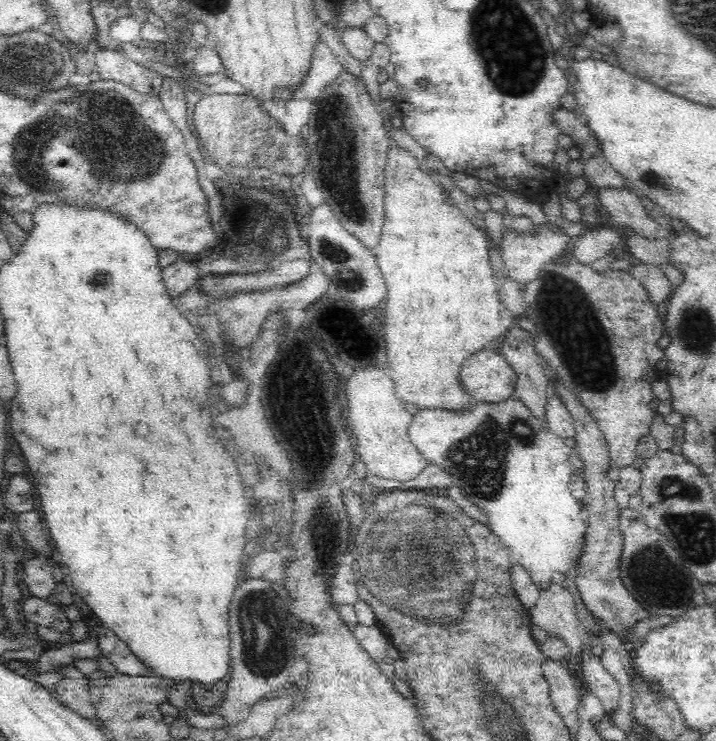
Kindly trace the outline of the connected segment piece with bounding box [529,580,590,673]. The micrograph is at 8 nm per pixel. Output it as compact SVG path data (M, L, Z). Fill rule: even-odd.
M555 580L540 592L534 608L529 609L531 624L540 626L548 636L556 636L570 647L566 664L576 673L579 672L581 650L590 644L588 635L579 627L575 602L571 595Z

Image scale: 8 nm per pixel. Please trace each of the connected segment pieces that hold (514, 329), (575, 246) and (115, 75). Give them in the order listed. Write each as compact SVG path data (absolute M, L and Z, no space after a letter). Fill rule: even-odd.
M517 324L510 327L496 344L496 348L506 359L506 362L516 372L515 389L512 397L520 399L536 418L542 420L545 424L545 408L548 398L546 397L546 385L548 378L544 372L544 368L540 365L538 353L534 346L535 339L532 334Z
M597 226L587 229L578 238L573 239L568 253L580 263L588 265L613 250L618 250L622 245L624 235L620 235L616 229Z
M97 48L95 63L98 78L102 80L121 82L139 94L149 96L158 97L162 90L163 76L128 59L121 50Z

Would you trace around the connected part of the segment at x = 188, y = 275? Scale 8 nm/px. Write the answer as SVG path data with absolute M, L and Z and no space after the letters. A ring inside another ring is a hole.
M186 257L178 258L162 269L166 292L172 299L184 294L200 280L199 270Z

